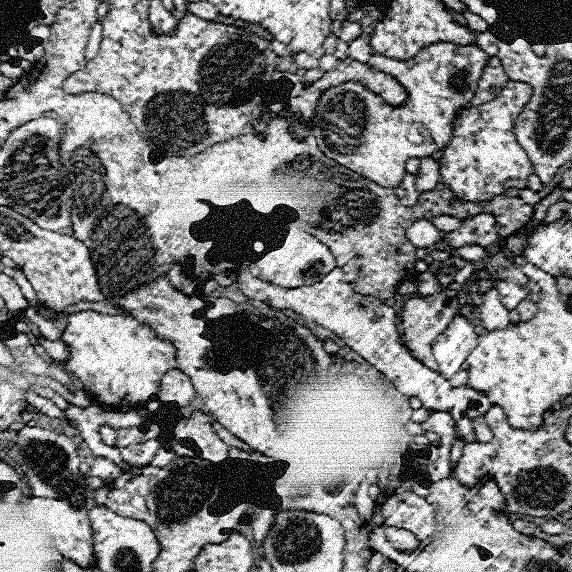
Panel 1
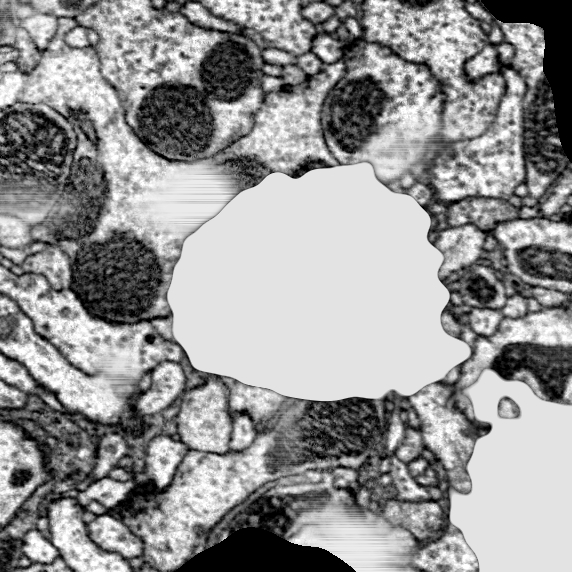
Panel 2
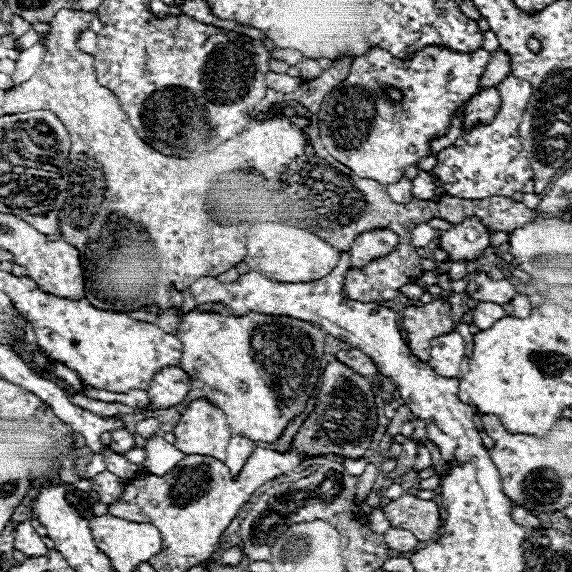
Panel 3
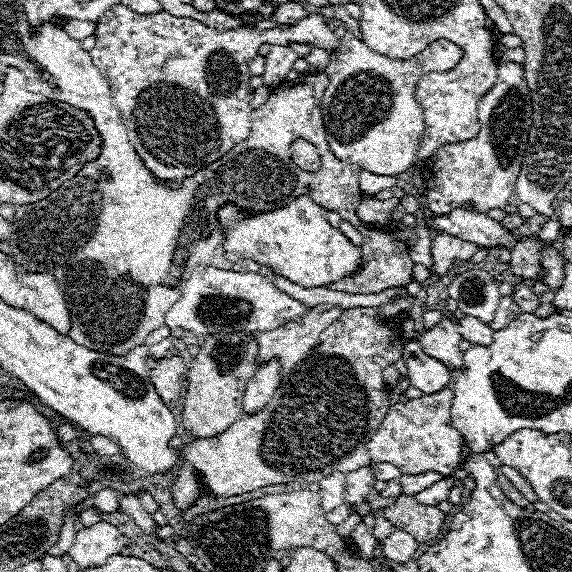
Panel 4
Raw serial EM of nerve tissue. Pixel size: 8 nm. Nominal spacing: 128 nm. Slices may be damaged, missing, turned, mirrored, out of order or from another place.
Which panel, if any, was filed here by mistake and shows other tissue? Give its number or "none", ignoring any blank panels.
none

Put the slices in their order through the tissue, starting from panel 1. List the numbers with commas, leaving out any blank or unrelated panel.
1, 3, 2, 4

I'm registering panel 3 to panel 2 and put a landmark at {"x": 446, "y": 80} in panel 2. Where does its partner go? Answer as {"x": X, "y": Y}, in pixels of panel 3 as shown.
{"x": 446, "y": 80}

